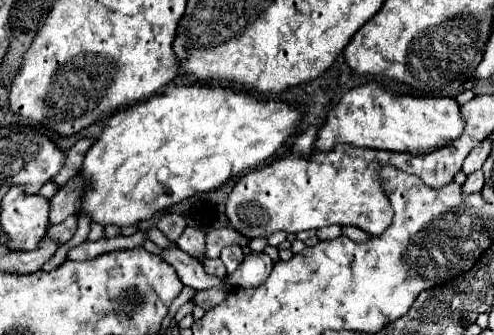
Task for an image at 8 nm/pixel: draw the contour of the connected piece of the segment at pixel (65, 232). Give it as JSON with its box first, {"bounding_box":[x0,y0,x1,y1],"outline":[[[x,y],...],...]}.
{"bounding_box":[47,215,77,243],"outline":[[[71,215],[67,217],[63,223],[59,225],[51,225],[49,231],[47,231],[47,237],[59,241],[59,243],[67,243],[77,231],[77,215]]]}

